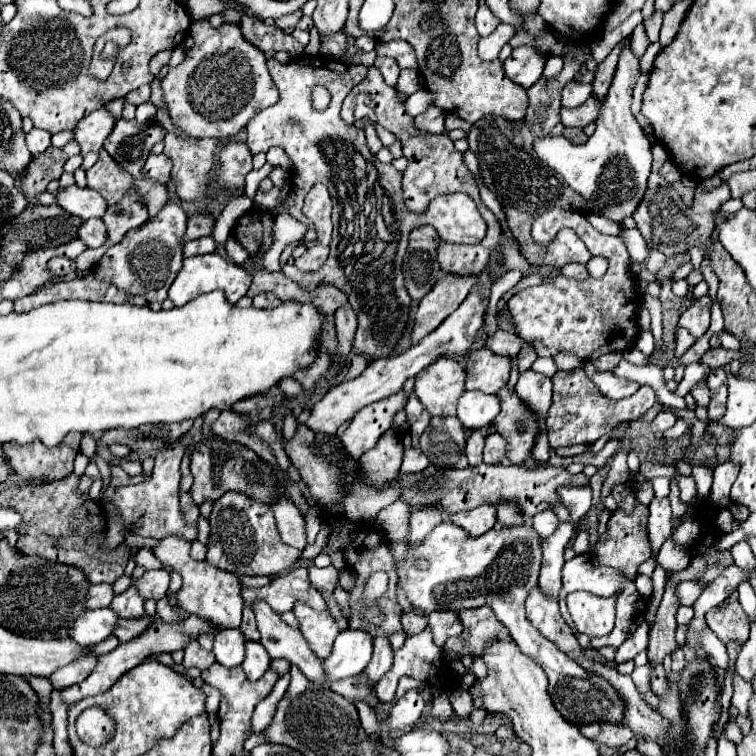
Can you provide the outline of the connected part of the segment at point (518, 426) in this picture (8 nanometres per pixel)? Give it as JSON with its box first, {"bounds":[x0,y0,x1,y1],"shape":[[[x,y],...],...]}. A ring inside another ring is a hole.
{"bounds":[494,386,538,464],"shape":[[[504,386],[498,396],[502,402],[502,412],[494,420],[496,430],[506,440],[508,460],[512,464],[522,464],[526,458],[530,458],[530,448],[534,446],[538,426],[532,412],[520,402],[516,392],[510,392]]]}

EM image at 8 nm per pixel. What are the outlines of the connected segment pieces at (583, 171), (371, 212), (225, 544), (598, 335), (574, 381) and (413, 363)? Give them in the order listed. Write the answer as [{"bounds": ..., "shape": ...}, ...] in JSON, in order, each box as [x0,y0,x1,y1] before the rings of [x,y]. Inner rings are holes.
[{"bounds":[534,42,652,222],"shape":[[[626,42],[620,52],[614,80],[602,102],[596,120],[598,124],[596,132],[588,138],[588,142],[576,146],[562,136],[538,138],[534,142],[538,158],[546,166],[556,170],[568,182],[570,188],[574,188],[588,200],[590,212],[598,212],[614,222],[622,222],[624,216],[630,216],[636,210],[646,192],[646,180],[652,166],[650,142],[630,112],[632,88],[638,76],[640,76],[640,58],[632,52],[630,42]]]},{"bounds":[248,54,486,358],"shape":[[[304,54],[294,58],[288,64],[280,64],[276,58],[268,60],[268,70],[272,80],[276,82],[276,88],[280,90],[280,100],[258,112],[258,116],[254,116],[248,126],[248,148],[252,154],[258,152],[266,152],[272,146],[282,148],[288,158],[294,164],[292,170],[292,186],[294,186],[295,205],[288,209],[288,213],[297,220],[304,220],[308,226],[307,233],[301,240],[301,243],[311,244],[311,239],[315,239],[315,229],[310,220],[303,215],[302,207],[304,198],[310,190],[310,184],[316,184],[318,180],[322,184],[328,186],[328,192],[332,196],[332,204],[334,204],[334,236],[332,236],[332,246],[330,246],[330,256],[326,260],[326,264],[322,264],[322,268],[318,272],[302,272],[296,266],[282,266],[282,272],[296,280],[298,284],[304,284],[308,288],[316,288],[318,284],[326,282],[332,284],[336,288],[342,288],[348,296],[348,302],[352,304],[352,308],[356,310],[358,316],[358,330],[354,336],[354,348],[370,358],[382,358],[388,356],[392,352],[392,348],[396,346],[406,322],[408,322],[408,312],[410,312],[410,296],[404,288],[404,278],[402,278],[402,258],[406,254],[406,246],[408,246],[408,234],[412,228],[422,226],[422,224],[430,224],[438,230],[438,236],[442,240],[450,243],[458,244],[476,244],[484,238],[486,234],[486,222],[482,220],[474,200],[465,193],[458,192],[453,194],[440,195],[431,201],[427,211],[418,216],[414,212],[410,212],[404,206],[402,200],[402,174],[392,166],[392,164],[382,164],[376,160],[376,156],[368,150],[366,146],[366,138],[364,132],[356,126],[344,124],[344,120],[340,118],[340,106],[344,96],[348,96],[348,92],[366,78],[366,68],[362,66],[352,66],[352,64],[344,64],[332,56],[312,56],[312,54]],[[314,86],[324,86],[328,88],[332,100],[328,104],[326,110],[316,110],[312,106],[312,88]]]},{"bounds":[206,492,300,576],"shape":[[[228,492],[220,500],[214,502],[210,514],[210,542],[206,562],[212,566],[234,572],[234,574],[250,574],[250,576],[278,576],[294,566],[300,558],[300,550],[284,544],[278,536],[278,528],[274,522],[274,514],[270,506],[248,500],[242,494]]]},{"bounds":[507,207,642,362],"shape":[[[550,207],[540,213],[536,218],[536,222],[532,225],[531,236],[537,243],[547,246],[554,240],[562,228],[580,228],[580,240],[586,244],[590,254],[592,256],[606,256],[608,258],[608,262],[610,262],[608,272],[604,274],[602,280],[588,278],[584,282],[560,276],[560,278],[556,278],[552,282],[542,282],[542,284],[527,287],[516,293],[507,302],[507,306],[512,320],[516,324],[518,334],[524,340],[530,340],[534,344],[534,350],[538,352],[538,356],[554,356],[560,350],[568,350],[568,352],[580,356],[586,362],[596,360],[598,356],[608,354],[608,352],[624,352],[624,350],[628,350],[628,346],[632,348],[634,342],[636,342],[636,336],[638,336],[636,310],[642,304],[642,296],[638,294],[636,284],[634,284],[634,280],[630,278],[630,274],[626,270],[630,256],[628,256],[628,250],[626,250],[624,242],[620,238],[616,238],[616,236],[600,234],[596,228],[590,226],[590,222],[586,220],[584,214],[560,207]]]},{"bounds":[548,368,656,448],"shape":[[[582,368],[564,372],[558,370],[552,376],[554,396],[552,396],[552,408],[548,416],[548,438],[550,446],[566,448],[574,444],[594,444],[600,436],[608,434],[622,422],[632,422],[644,416],[656,402],[656,394],[650,386],[640,386],[636,394],[622,398],[622,400],[610,400],[600,394],[600,390],[594,386],[594,382],[586,376]]]},{"bounds":[306,292,486,434],"shape":[[[470,292],[466,296],[466,300],[458,306],[456,312],[452,312],[432,334],[428,334],[420,344],[416,344],[414,348],[406,350],[400,356],[394,358],[382,358],[382,360],[374,360],[366,366],[366,370],[354,378],[354,380],[346,380],[338,386],[334,386],[332,390],[326,392],[326,396],[314,404],[312,408],[312,416],[308,418],[306,426],[312,428],[314,432],[324,432],[324,434],[336,434],[338,426],[346,420],[352,420],[354,414],[358,410],[362,410],[364,406],[378,402],[382,398],[388,398],[392,394],[396,394],[398,390],[402,390],[404,382],[408,378],[416,378],[422,370],[426,370],[430,364],[434,364],[438,358],[442,356],[462,356],[466,354],[472,344],[476,342],[476,334],[480,332],[482,324],[484,324],[484,314],[486,314],[486,302],[478,292]]]}]

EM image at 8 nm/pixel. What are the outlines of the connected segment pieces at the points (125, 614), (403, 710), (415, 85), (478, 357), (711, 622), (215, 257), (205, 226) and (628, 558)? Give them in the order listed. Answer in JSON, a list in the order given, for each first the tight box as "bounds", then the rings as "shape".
[{"bounds":[110,586,144,618],"shape":[[[130,586],[126,592],[114,596],[110,608],[118,612],[120,618],[140,618],[144,616],[144,598],[134,586]]]},{"bounds":[388,690,424,730],"shape":[[[408,690],[400,700],[392,704],[390,716],[388,716],[388,726],[390,730],[400,730],[406,726],[414,726],[418,718],[422,716],[424,710],[424,698],[418,690]]]},{"bounds":[396,68,422,96],"shape":[[[402,68],[400,78],[398,78],[398,84],[396,84],[396,90],[398,90],[400,94],[410,96],[410,94],[414,94],[414,92],[420,90],[420,88],[422,88],[422,84],[420,84],[418,72],[416,72],[416,70],[410,70],[410,68]]]},{"bounds":[466,348,512,394],"shape":[[[490,348],[470,350],[466,364],[466,390],[496,394],[510,378],[512,358],[498,356]]]},{"bounds":[706,590,750,644],"shape":[[[736,590],[730,594],[728,608],[726,610],[718,610],[718,608],[710,610],[706,614],[706,622],[724,644],[728,644],[730,640],[744,644],[748,640],[750,620],[738,604],[738,592]]]},{"bounds":[168,252,252,306],"shape":[[[212,252],[212,254],[184,258],[184,266],[178,272],[176,280],[172,282],[172,286],[168,290],[168,298],[174,302],[174,306],[184,306],[186,302],[190,302],[192,298],[196,298],[200,294],[206,294],[212,290],[224,290],[228,302],[236,304],[242,296],[246,296],[250,282],[252,282],[252,276],[248,270],[244,270],[244,266],[238,266],[238,264],[222,258],[220,254]]]},{"bounds":[182,214,214,242],"shape":[[[204,214],[190,216],[182,242],[190,242],[190,240],[196,240],[202,236],[210,236],[212,226],[214,226],[214,218],[210,218],[210,216],[204,216]]]},{"bounds":[596,504,650,578],"shape":[[[636,504],[634,512],[626,516],[622,510],[612,512],[608,532],[596,544],[596,556],[602,564],[618,568],[628,578],[636,578],[638,564],[650,558],[650,544],[642,532],[646,524],[646,506]]]}]

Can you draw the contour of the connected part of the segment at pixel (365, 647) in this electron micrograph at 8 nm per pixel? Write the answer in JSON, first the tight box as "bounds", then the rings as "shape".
{"bounds":[324,630,374,680],"shape":[[[344,630],[334,642],[332,654],[324,660],[330,680],[340,680],[360,674],[370,662],[374,638],[366,630]]]}

